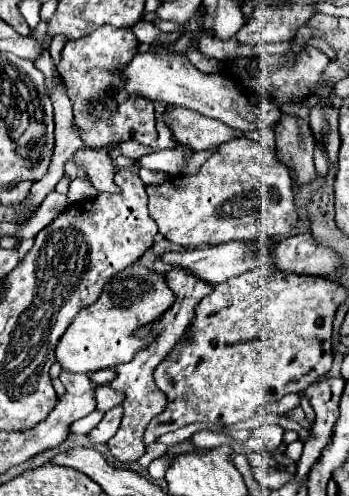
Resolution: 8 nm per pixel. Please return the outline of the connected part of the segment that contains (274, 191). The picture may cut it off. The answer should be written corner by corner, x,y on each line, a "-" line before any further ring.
244,137
222,145
220,151
212,155
196,175
188,175
188,177
178,175
176,179
168,179
162,185
148,185
146,193
148,193
150,217
156,221
160,233
168,241
192,249
220,245
232,239
250,241
250,239
284,237
294,229
298,221
292,185
294,181
288,173
288,167
276,159
274,149

